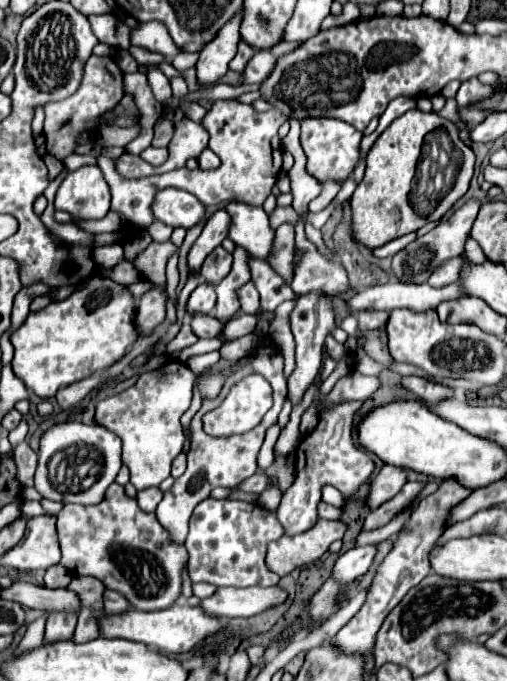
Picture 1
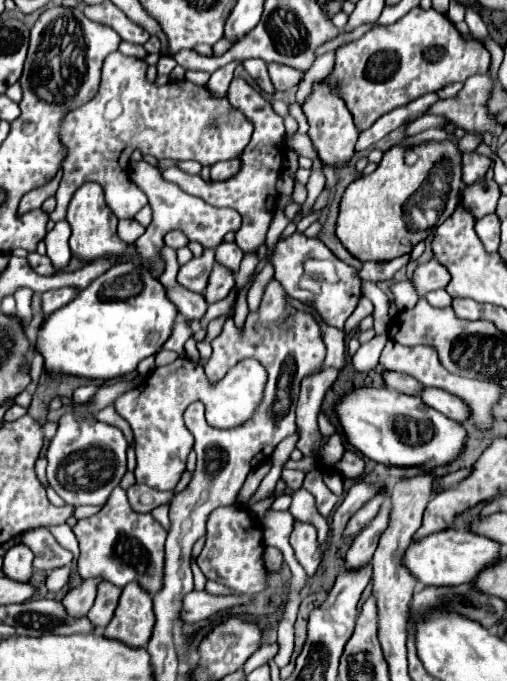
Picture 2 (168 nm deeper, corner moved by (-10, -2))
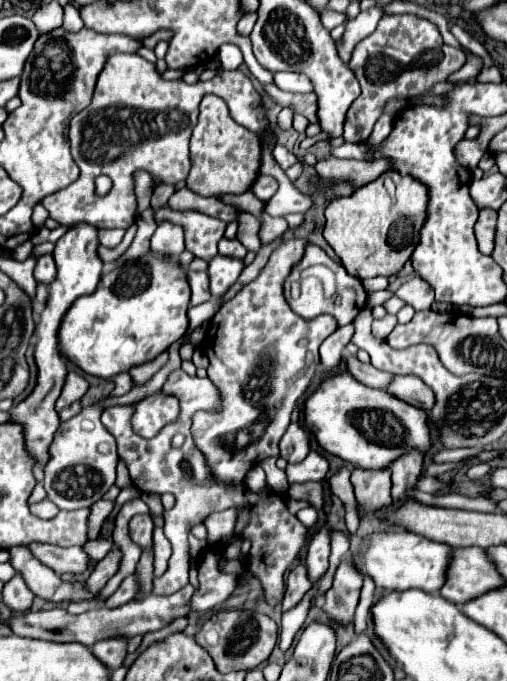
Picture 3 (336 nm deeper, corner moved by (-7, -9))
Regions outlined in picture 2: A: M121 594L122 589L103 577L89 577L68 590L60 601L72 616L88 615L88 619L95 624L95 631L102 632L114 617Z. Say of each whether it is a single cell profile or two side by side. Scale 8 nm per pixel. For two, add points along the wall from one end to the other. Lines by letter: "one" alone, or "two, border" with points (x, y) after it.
A: two, border (104, 581), (98, 586), (93, 604), (87, 611), (88, 614)

